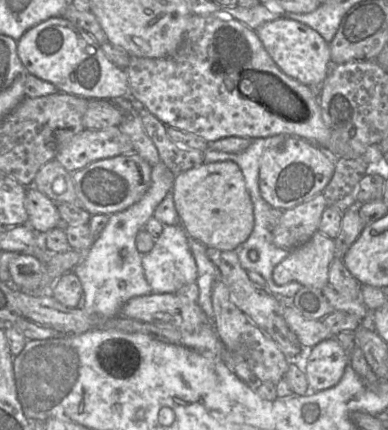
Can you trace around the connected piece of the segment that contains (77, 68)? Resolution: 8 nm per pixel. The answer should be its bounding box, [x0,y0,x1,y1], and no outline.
[17,16,129,100]

